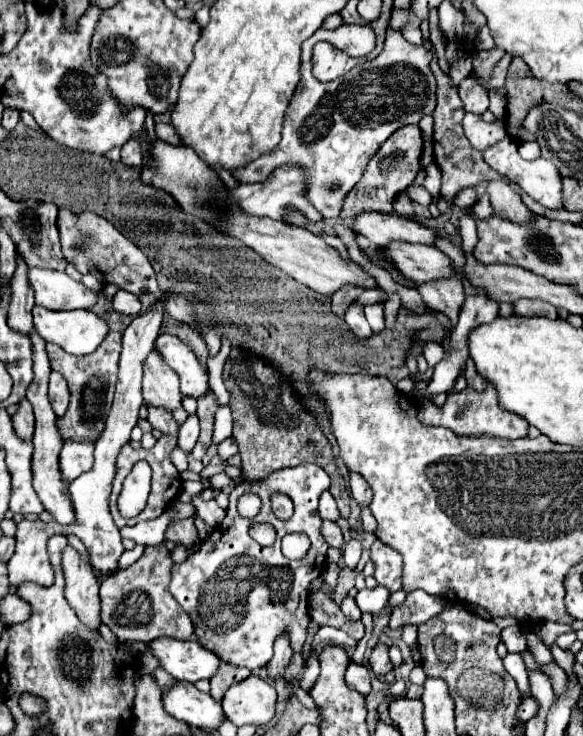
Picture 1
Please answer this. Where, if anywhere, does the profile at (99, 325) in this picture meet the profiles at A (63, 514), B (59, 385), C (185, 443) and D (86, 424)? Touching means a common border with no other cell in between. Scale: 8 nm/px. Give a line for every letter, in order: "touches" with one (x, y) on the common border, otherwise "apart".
A: touches (39, 336)
B: apart
C: apart
D: touches (77, 354)

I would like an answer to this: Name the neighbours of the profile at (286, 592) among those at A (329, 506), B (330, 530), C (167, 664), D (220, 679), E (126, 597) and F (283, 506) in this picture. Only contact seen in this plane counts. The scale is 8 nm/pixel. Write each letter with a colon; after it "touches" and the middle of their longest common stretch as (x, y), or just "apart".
A: touches (318, 504)
B: touches (323, 535)
C: touches (210, 650)
D: touches (237, 666)
E: touches (178, 600)
F: touches (273, 511)

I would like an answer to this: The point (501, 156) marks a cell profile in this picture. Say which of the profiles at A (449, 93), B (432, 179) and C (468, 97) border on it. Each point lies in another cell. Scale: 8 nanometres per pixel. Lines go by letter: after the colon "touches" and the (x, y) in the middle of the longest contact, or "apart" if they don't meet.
A: touches (489, 165)
B: apart
C: apart

